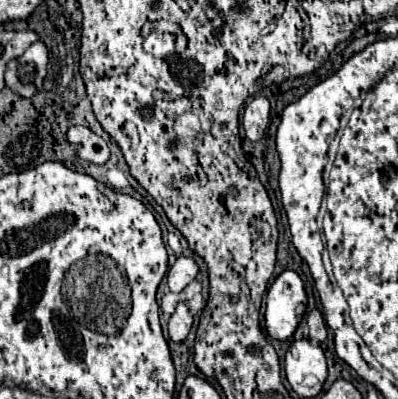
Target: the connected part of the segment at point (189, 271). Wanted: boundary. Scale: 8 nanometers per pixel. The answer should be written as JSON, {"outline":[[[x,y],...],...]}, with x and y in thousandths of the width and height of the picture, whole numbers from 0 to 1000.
{"outline":[[[445,644],[445,654],[430,664],[425,684],[420,684],[420,699],[425,699],[425,724],[435,734],[450,734],[460,729],[460,719],[470,709],[480,709],[490,699],[490,689],[500,684],[500,669],[495,659],[480,649],[480,644]]]}

